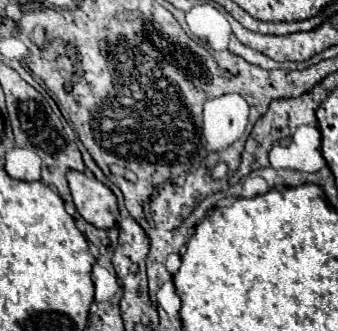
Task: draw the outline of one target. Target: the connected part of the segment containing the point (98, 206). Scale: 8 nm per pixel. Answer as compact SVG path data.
M68 171L68 183L78 213L98 229L112 229L118 221L116 195L98 179L80 171Z

